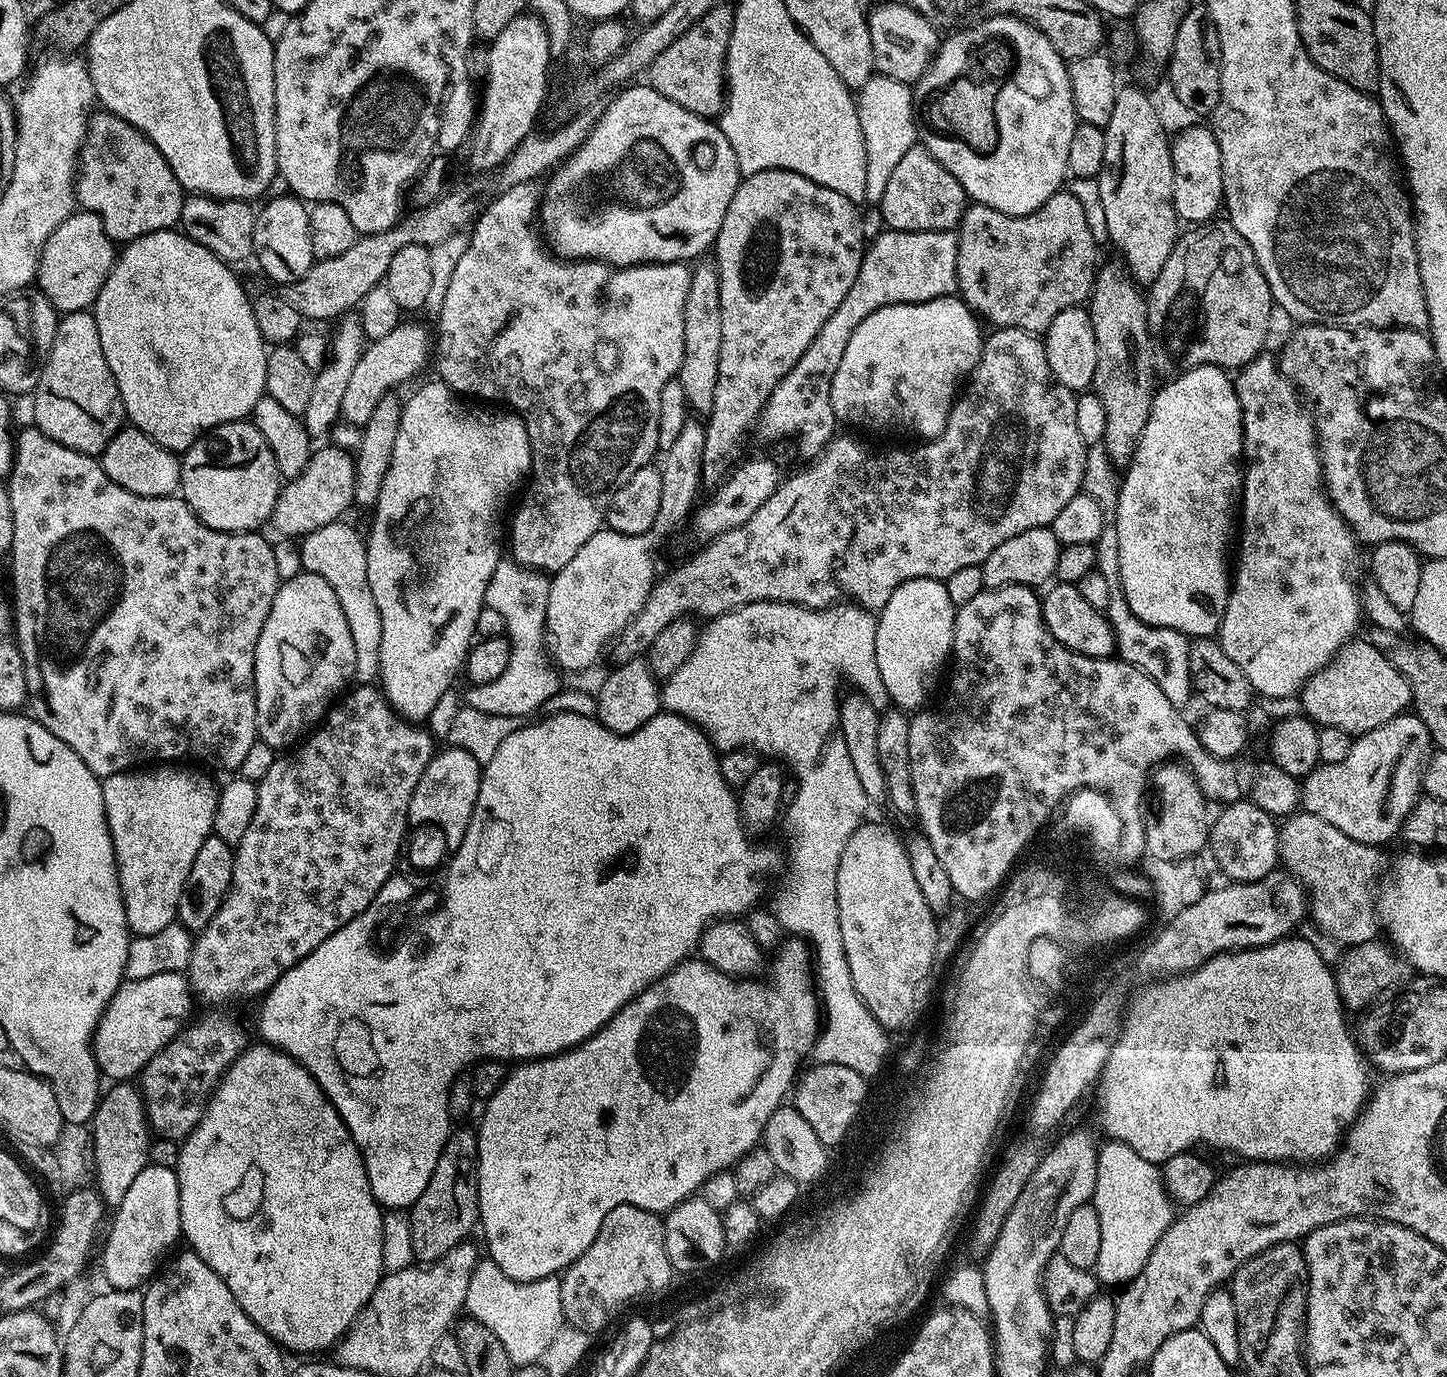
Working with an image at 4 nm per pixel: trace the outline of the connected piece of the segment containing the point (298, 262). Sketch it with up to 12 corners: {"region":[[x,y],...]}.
{"region":[[278,196],[254,222],[252,250],[277,286],[314,262],[309,209]]}

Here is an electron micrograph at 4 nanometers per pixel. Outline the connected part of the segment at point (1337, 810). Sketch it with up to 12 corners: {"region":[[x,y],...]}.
{"region":[[1415,714],[1303,777],[1303,811],[1384,846],[1421,799]]}

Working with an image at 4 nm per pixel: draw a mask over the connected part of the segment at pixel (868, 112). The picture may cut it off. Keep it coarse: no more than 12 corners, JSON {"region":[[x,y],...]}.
{"region":[[873,74],[855,102],[864,199],[879,205],[917,143],[914,92]]}

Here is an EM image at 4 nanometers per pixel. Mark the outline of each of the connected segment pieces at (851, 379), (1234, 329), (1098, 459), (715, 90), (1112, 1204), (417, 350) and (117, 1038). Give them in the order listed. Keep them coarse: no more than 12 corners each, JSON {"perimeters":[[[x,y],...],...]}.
{"perimeters":[[[956,294],[874,310],[830,386],[841,425],[946,430],[985,337]],[[1230,222],[1179,237],[1147,289],[1157,365],[1239,370],[1272,291]],[[1088,448],[1082,491],[1102,510],[1096,571],[1119,657],[1183,709],[1193,695],[1191,641],[1128,610],[1118,562],[1114,465]],[[733,9],[710,10],[650,69],[658,94],[705,118],[724,107]],[[1099,1149],[1091,1205],[1102,1222],[1094,1275],[1127,1285],[1172,1225],[1157,1165]],[[402,322],[371,341],[340,414],[363,426],[382,398],[429,367],[434,336]],[[184,972],[125,979],[96,1028],[103,1075],[139,1077],[185,1027]]]}

